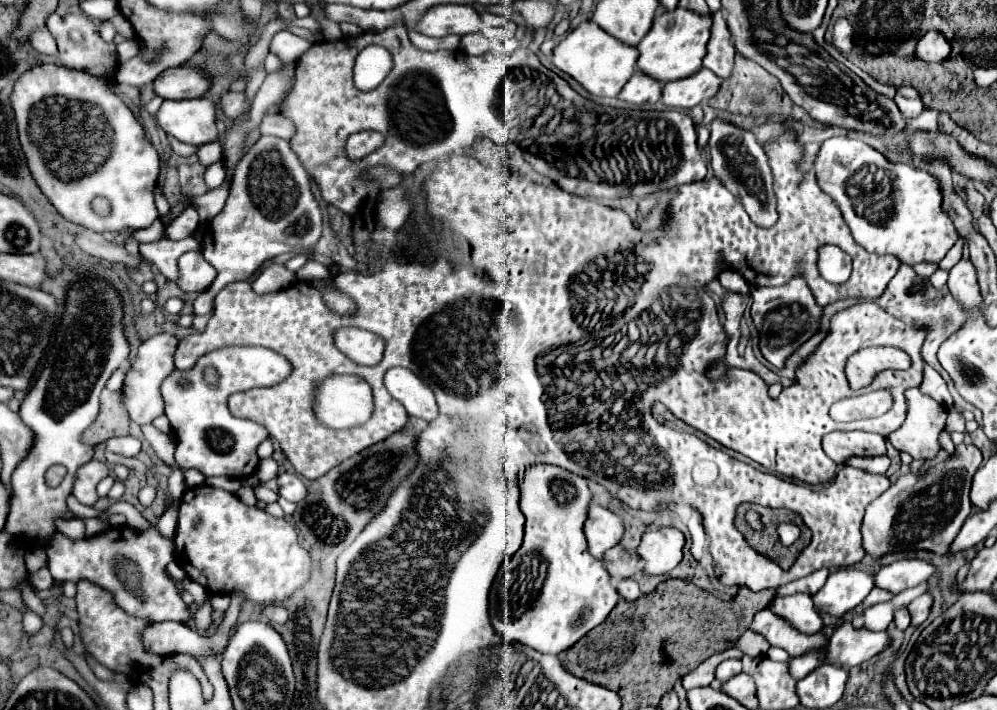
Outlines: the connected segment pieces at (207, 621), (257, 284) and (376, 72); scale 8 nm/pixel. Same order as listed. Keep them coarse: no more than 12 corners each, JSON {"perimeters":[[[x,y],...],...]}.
{"perimeters":[[[209,598],[195,614],[195,628],[205,632],[211,626]],[[269,264],[253,280],[255,292],[285,288],[291,272]],[[367,46],[357,56],[354,84],[369,92],[389,76],[391,54]]]}

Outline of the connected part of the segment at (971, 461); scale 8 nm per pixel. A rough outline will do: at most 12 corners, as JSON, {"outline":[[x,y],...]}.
{"outline":[[981,450],[899,476],[861,522],[873,560],[947,552],[969,516]]}

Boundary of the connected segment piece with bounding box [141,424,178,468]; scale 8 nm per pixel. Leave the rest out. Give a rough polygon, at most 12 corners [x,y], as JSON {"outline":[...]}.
{"outline":[[141,426],[157,456],[168,466],[177,467],[171,434],[155,426]]}

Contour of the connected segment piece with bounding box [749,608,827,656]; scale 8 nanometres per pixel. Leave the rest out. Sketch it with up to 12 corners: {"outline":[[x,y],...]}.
{"outline":[[759,610],[749,626],[771,646],[799,656],[827,644],[821,634],[799,634],[771,610]]}

